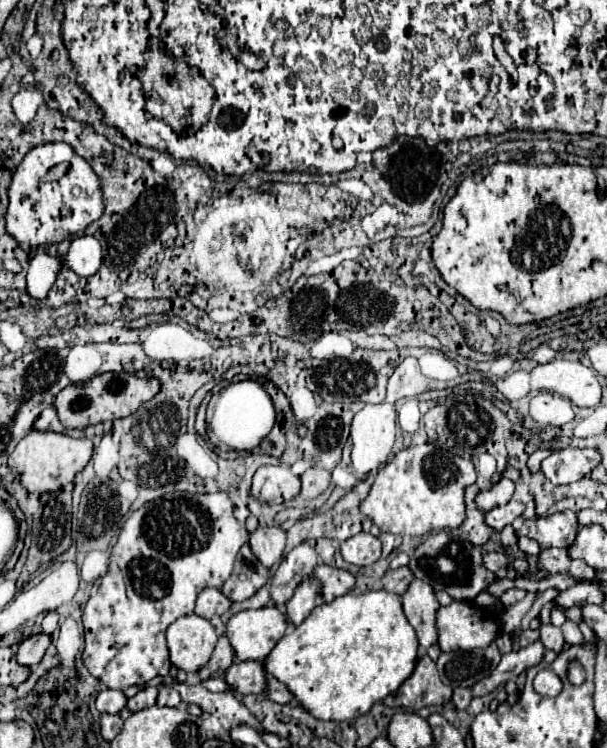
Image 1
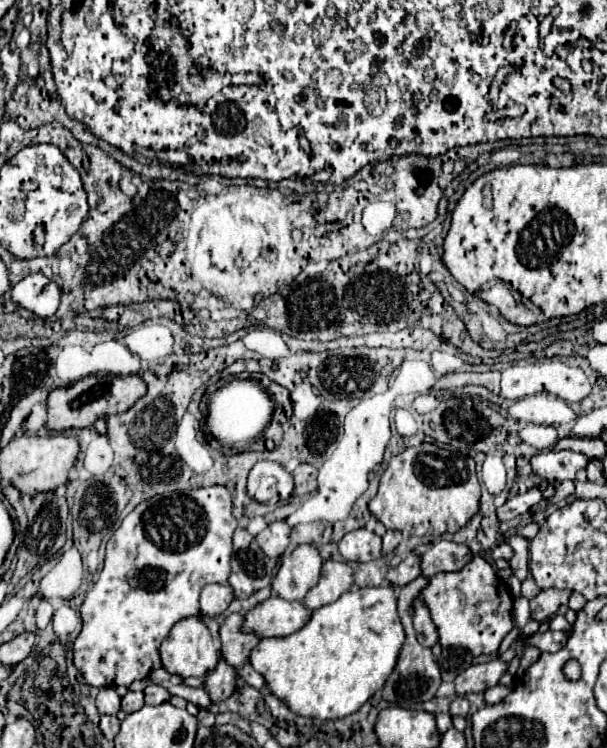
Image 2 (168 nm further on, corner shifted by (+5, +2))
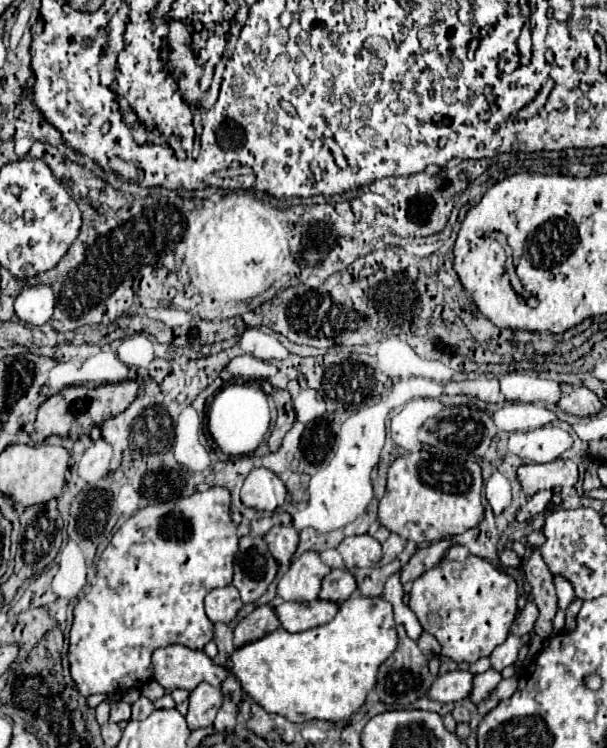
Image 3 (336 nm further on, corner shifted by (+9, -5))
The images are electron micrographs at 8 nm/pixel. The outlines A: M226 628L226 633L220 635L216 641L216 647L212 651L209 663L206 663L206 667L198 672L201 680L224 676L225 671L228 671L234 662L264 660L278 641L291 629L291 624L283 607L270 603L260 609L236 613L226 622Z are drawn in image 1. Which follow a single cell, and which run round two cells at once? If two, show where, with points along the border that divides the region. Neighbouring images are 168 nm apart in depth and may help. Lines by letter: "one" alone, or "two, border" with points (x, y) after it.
A: two, border (226, 633), (233, 650), (234, 661)

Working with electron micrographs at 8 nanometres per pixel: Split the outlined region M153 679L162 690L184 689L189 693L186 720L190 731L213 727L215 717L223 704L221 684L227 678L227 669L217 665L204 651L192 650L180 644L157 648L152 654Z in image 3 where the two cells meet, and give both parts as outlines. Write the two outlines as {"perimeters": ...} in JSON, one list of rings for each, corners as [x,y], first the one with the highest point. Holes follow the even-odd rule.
{"perimeters":[[[[180,644],[157,648],[152,654],[153,679],[162,690],[184,689],[190,693],[200,683],[221,687],[227,669],[217,665],[204,651]]],[[[200,683],[189,693],[186,720],[190,731],[213,727],[215,717],[223,704],[221,687]]]]}

